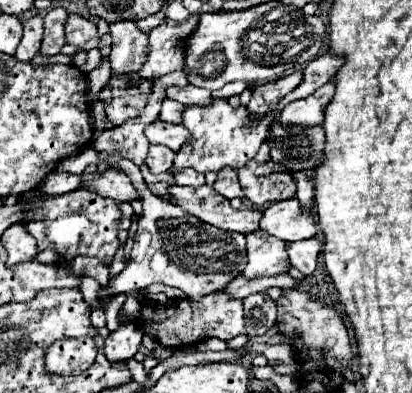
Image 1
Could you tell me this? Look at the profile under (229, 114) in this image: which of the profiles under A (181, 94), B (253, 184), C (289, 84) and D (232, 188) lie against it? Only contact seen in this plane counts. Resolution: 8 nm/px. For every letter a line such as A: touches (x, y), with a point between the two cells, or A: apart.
A: touches (201, 105)
B: touches (253, 156)
C: touches (257, 116)
D: touches (229, 167)

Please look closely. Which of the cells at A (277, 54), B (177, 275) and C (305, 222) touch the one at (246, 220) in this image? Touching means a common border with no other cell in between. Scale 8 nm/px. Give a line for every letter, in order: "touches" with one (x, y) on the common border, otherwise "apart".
A: apart
B: touches (205, 221)
C: touches (260, 219)

